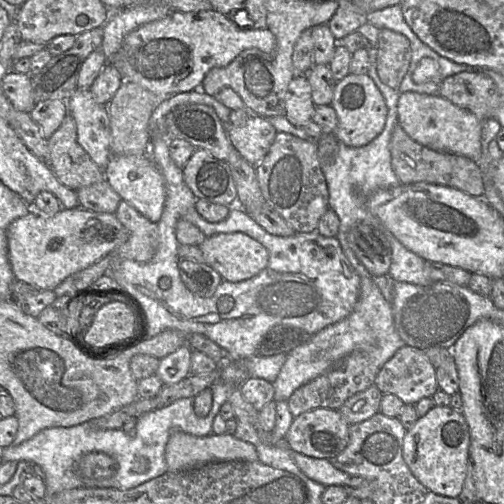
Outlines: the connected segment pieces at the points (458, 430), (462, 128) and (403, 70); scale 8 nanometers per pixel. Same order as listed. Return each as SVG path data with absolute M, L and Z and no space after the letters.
M434 406L432 409L428 411L428 413L422 417L419 417L414 426L408 430L405 433L404 439L403 439L403 446L402 446L402 452L403 452L403 459L405 463L407 464L408 468L412 472L412 474L415 476L415 478L427 488L428 491L431 491L433 493L456 498L460 495L463 484L467 475L467 469L468 469L468 463L469 463L469 445L470 445L470 432L468 424L465 420L464 415L462 412L457 412L450 406Z
M400 93L398 123L412 140L431 150L464 156L475 163L480 162L482 121L440 95Z
M380 29L378 39L378 74L381 81L398 90L408 72L412 51L404 35L389 29Z

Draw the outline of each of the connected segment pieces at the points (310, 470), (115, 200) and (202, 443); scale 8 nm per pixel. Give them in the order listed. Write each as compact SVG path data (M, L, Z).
M292 452L292 457L308 478L325 487L344 486L352 477L333 466L330 460L317 459L296 452Z
M106 179L77 190L79 206L98 213L115 213L121 197Z
M173 430L165 448L165 459L168 472L181 472L218 461L255 462L258 461L258 454L254 445L228 433L197 437L180 430Z

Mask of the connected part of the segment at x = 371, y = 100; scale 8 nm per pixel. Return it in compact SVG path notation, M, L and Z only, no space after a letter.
M349 74L338 81L331 105L337 115L338 125L335 137L340 144L351 148L366 146L376 139L385 128L388 114L385 99L368 74Z

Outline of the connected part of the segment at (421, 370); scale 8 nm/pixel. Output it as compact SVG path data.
M403 346L381 367L376 379L375 386L383 394L394 394L400 398L404 404L415 405L422 398L431 398L439 389L436 379L436 368L429 358L417 348Z

